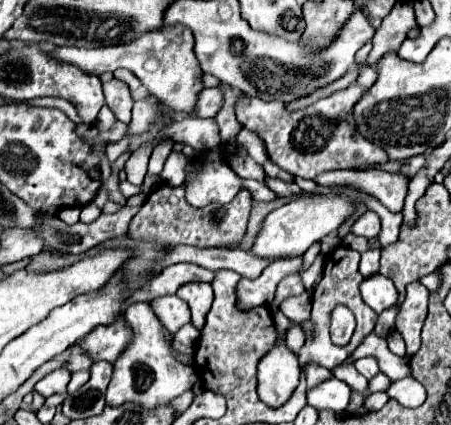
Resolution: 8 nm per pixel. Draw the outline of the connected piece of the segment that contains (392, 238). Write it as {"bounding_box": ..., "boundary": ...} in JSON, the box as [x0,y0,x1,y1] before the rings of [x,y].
{"bounding_box":[359,193,403,247],"boundary":[[[359,193],[361,195],[361,201],[367,205],[367,209],[375,211],[379,217],[381,217],[381,235],[379,235],[379,241],[383,247],[391,245],[397,241],[399,237],[399,227],[401,227],[401,221],[403,221],[403,215],[401,213],[391,213],[389,209],[385,209],[375,197],[367,195],[367,193]]]}

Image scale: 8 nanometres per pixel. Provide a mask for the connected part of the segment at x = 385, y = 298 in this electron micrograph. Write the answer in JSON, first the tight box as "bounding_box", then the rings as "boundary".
{"bounding_box":[359,273,397,313],"boundary":[[[381,273],[363,279],[359,289],[361,289],[361,297],[363,297],[365,305],[369,305],[375,313],[389,309],[397,301],[397,289],[395,289],[393,281]]]}

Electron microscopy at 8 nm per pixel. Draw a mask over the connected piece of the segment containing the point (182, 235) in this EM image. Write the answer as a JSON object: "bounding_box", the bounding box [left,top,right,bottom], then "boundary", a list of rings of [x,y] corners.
{"bounding_box":[129,185,251,247],"boundary":[[[161,185],[155,189],[141,211],[129,223],[129,235],[133,239],[149,239],[167,245],[193,245],[193,247],[235,247],[247,229],[247,219],[251,211],[249,191],[241,191],[229,205],[211,203],[207,207],[195,209],[185,201],[185,189],[171,189]]]}

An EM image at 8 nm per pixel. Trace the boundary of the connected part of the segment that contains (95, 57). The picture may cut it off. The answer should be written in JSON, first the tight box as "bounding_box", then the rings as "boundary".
{"bounding_box":[55,25,203,115],"boundary":[[[167,25],[141,37],[113,47],[97,47],[97,49],[79,49],[79,47],[57,47],[55,57],[61,61],[69,61],[77,65],[81,71],[89,75],[101,75],[103,71],[129,69],[145,89],[155,95],[161,103],[169,105],[175,113],[193,115],[193,105],[197,103],[197,93],[203,89],[203,71],[193,53],[193,33],[183,25]]]}

